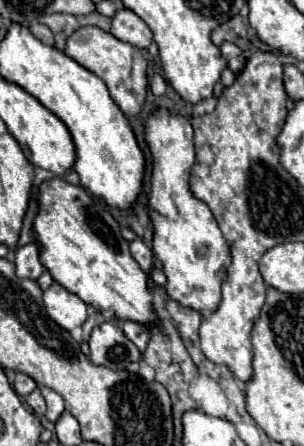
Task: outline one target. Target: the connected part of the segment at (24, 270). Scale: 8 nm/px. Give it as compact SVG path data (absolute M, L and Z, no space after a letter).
M28 243L16 251L16 275L20 279L32 279L36 281L46 267L40 261L40 245L38 243Z

